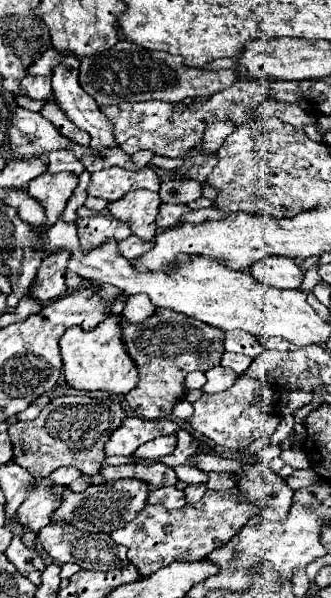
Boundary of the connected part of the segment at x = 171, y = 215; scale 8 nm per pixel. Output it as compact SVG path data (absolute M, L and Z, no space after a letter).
M162 203L160 205L160 213L156 217L156 225L162 227L162 229L168 229L168 227L174 227L178 225L178 219L180 215L188 213L190 207L188 205L172 205L172 203Z

